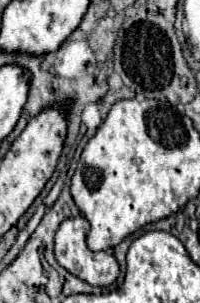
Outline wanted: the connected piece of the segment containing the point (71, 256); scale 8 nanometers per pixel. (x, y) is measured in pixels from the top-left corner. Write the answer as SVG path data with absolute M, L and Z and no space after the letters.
M83 216L63 220L63 224L59 226L59 230L55 234L55 258L67 272L81 278L83 282L87 282L91 286L109 286L119 276L119 264L117 264L115 256L109 252L91 252L87 248L87 232L89 232L89 224Z

